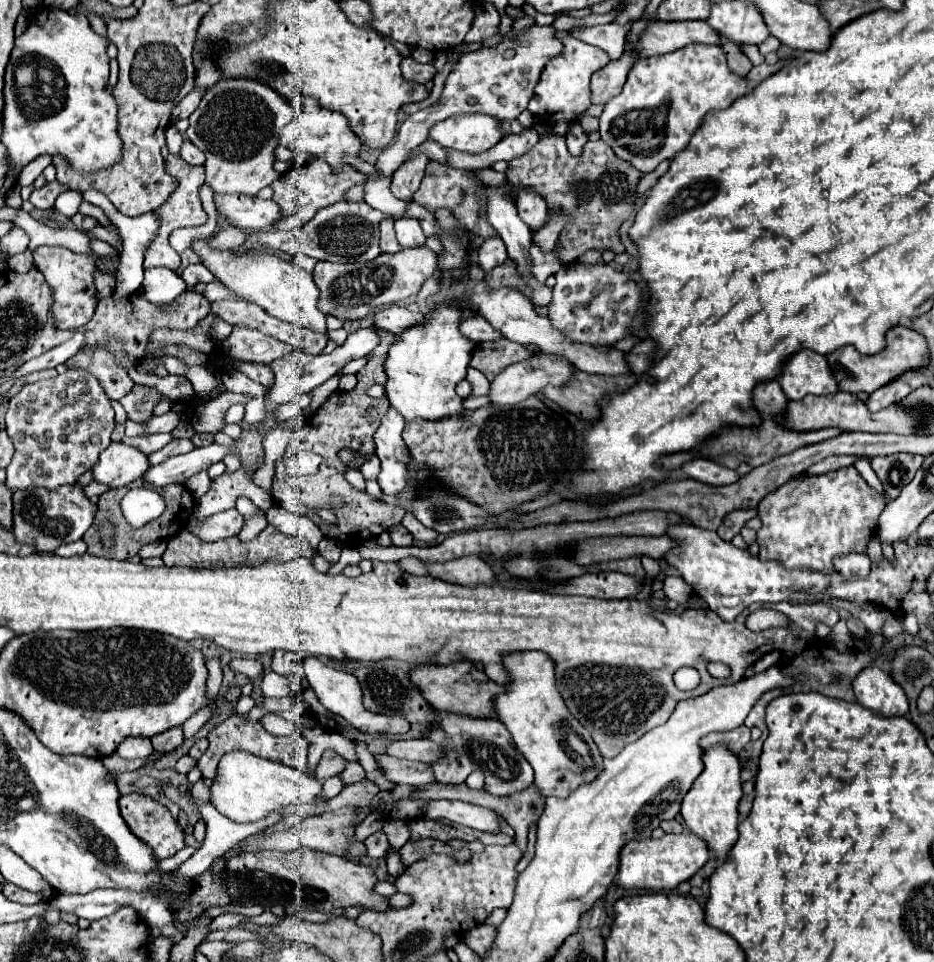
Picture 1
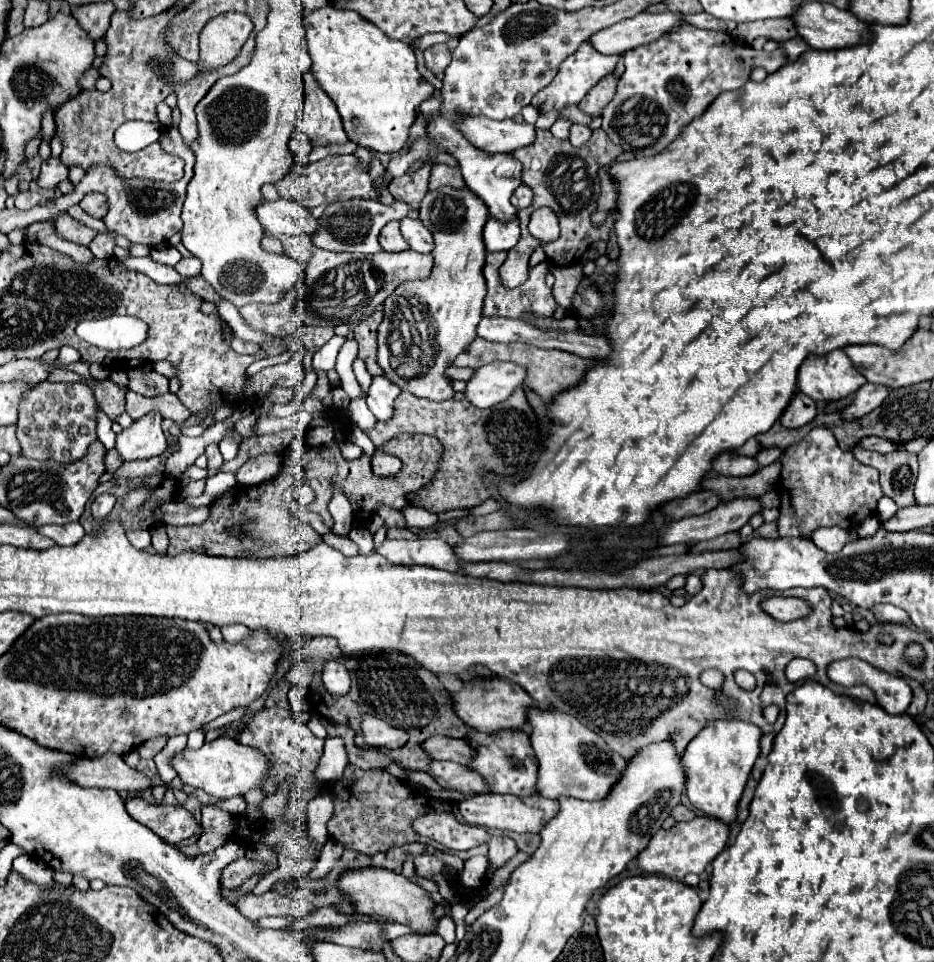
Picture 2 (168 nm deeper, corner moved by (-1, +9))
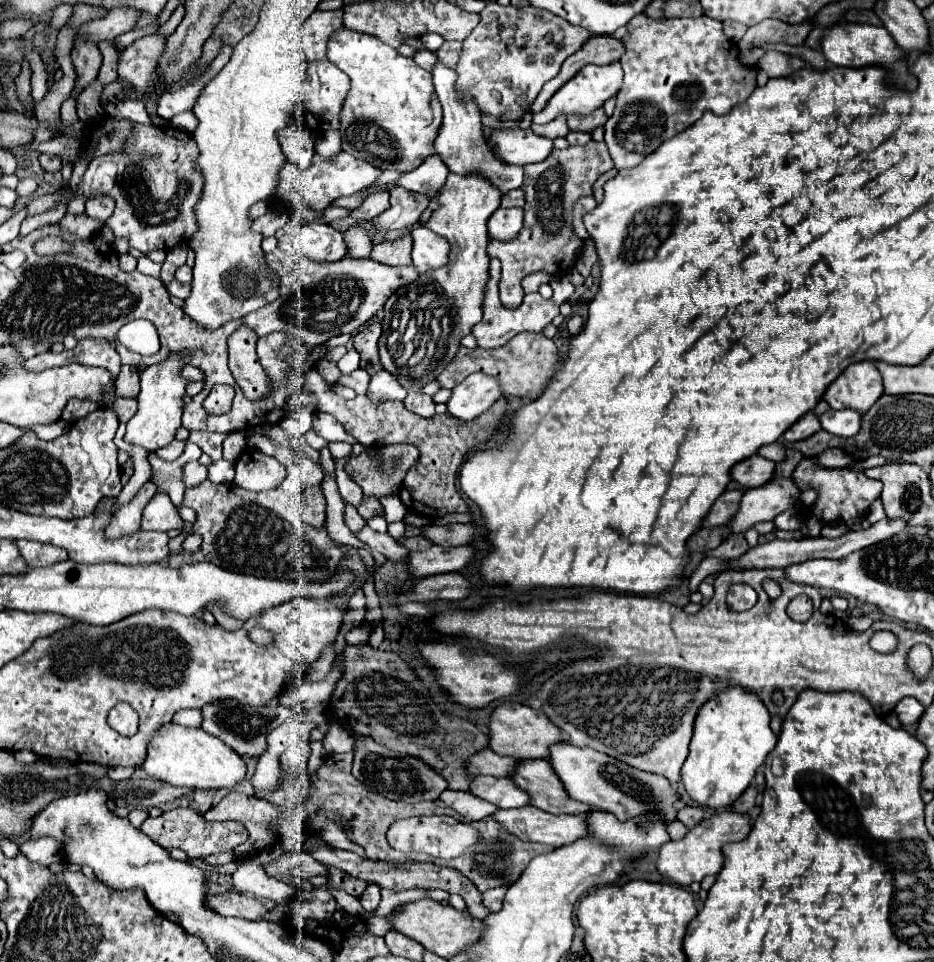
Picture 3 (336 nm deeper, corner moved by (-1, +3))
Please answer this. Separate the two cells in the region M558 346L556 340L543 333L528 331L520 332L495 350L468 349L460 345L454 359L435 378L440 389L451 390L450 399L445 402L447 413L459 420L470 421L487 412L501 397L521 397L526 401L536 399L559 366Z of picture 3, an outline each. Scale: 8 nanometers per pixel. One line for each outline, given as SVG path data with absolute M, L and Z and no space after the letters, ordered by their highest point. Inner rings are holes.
M528 331L520 332L504 346L495 350L484 350L477 347L468 349L460 345L454 359L448 363L446 368L443 368L435 380L438 381L440 389L451 390L473 373L487 374L487 376L496 377L496 380L499 381L503 397L509 399L521 397L526 401L531 401L540 396L546 383L551 380L551 376L554 376L559 366L558 346L556 340L546 337L543 333Z
M473 373L451 389L450 399L445 404L447 413L459 420L470 421L487 412L501 397L501 385L496 377Z

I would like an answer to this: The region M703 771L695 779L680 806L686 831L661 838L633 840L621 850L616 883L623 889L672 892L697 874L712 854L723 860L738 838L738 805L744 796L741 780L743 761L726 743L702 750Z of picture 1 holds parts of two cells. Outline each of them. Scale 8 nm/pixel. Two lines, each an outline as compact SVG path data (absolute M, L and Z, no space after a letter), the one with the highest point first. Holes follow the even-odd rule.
M719 742L702 750L703 771L695 779L680 806L680 815L686 830L707 842L708 849L716 858L723 860L738 838L738 805L744 796L741 780L743 761L726 743Z
M687 830L678 834L664 834L661 838L633 840L621 850L616 883L623 889L672 892L684 881L697 874L711 855L707 842Z

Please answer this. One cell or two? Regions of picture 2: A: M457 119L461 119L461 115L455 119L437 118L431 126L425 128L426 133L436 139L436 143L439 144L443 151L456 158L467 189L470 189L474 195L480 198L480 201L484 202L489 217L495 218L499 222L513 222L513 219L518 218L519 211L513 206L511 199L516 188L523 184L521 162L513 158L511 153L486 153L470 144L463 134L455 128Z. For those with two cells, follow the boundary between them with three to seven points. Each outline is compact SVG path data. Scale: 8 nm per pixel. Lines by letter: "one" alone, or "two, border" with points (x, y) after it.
A: one

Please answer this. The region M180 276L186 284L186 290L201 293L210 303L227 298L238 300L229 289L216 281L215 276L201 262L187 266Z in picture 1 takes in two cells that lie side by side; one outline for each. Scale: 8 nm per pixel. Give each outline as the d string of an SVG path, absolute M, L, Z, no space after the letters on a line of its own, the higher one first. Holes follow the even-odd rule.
M200 263L191 264L180 275L186 286L193 286L198 283L211 283L216 278L208 271L207 267Z
M216 280L211 281L211 283L198 283L193 286L186 286L186 290L189 290L189 292L201 293L201 295L205 296L205 298L207 298L210 303L213 303L216 300L227 298L238 300L238 298L233 293L231 293L229 289L223 287L223 285Z

